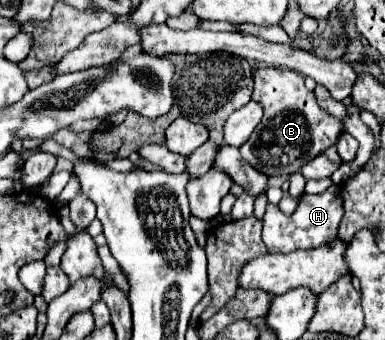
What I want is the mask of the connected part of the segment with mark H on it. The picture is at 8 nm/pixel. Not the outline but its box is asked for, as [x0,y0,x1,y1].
[263,184,343,254]

